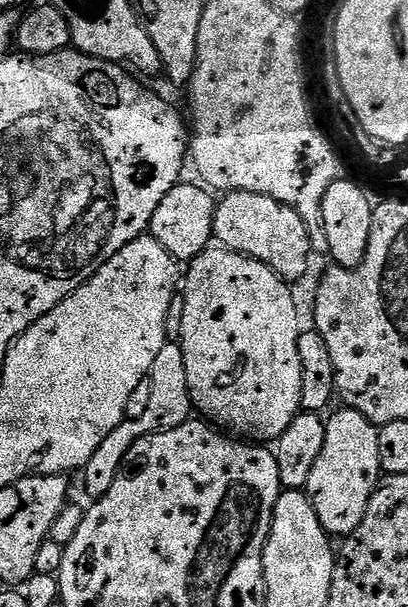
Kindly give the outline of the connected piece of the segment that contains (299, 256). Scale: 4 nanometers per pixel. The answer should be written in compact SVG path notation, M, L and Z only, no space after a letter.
M236 190L223 198L214 207L214 238L219 247L260 260L290 284L304 275L312 247L304 220L291 206L256 192Z

